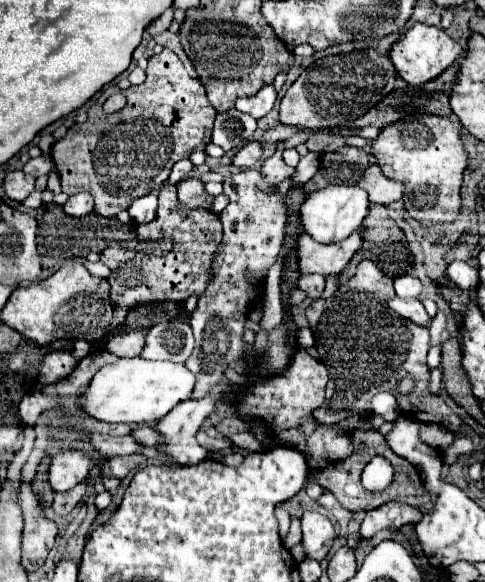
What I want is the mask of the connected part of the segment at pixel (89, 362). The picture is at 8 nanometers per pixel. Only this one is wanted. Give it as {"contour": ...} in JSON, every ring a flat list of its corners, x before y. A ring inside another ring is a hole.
{"contour":[[102,349,90,353,88,357,84,357,84,359,78,363,78,367,76,367,66,379,62,379,60,383,56,383,56,395,58,395,58,397,78,397,78,395,82,393,82,389,90,385,94,373,96,373,100,367,104,367,104,365,116,361,116,359,118,359,116,355,106,353,106,351,102,351]]}

